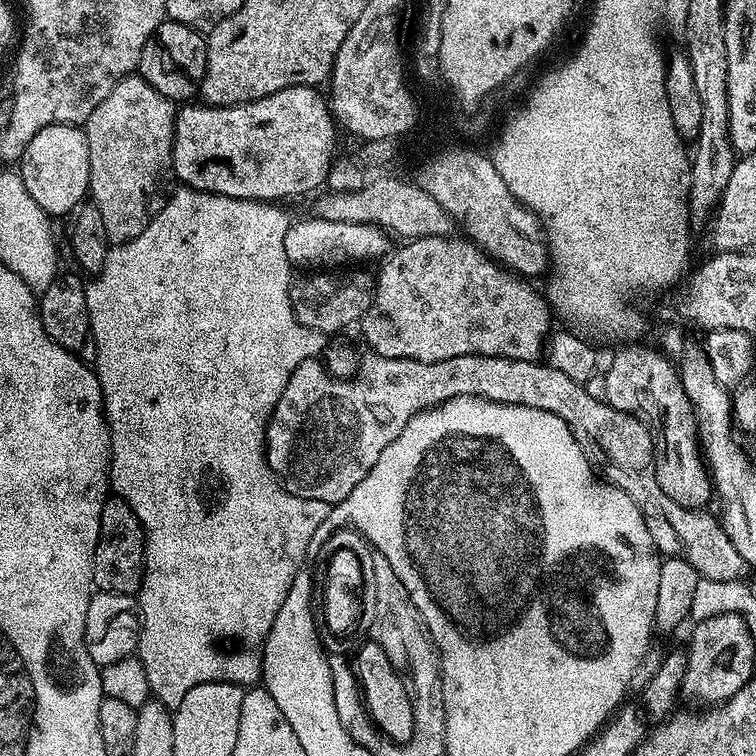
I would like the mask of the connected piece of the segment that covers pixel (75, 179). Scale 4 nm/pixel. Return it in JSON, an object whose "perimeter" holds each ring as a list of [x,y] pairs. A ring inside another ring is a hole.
{"perimeter":[[[51,124],[38,130],[20,155],[18,171],[22,182],[26,182],[26,190],[30,190],[30,198],[34,198],[49,217],[75,213],[90,192],[90,158],[85,129],[75,124]]]}

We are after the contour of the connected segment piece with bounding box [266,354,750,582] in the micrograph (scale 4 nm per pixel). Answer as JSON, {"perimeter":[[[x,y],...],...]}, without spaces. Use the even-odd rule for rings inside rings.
{"perimeter":[[[368,354],[368,357],[365,355],[359,361],[355,376],[351,379],[336,379],[319,359],[307,360],[294,370],[294,374],[290,374],[290,382],[286,382],[286,390],[282,390],[282,398],[278,398],[272,417],[268,419],[268,464],[290,495],[335,506],[352,493],[354,486],[358,486],[362,478],[371,473],[374,462],[378,462],[378,458],[382,458],[382,454],[387,452],[394,440],[402,434],[410,418],[426,411],[427,408],[435,408],[436,405],[459,396],[481,396],[490,402],[530,406],[534,410],[556,414],[558,418],[562,418],[562,422],[566,422],[566,426],[570,426],[574,438],[589,457],[597,465],[605,464],[608,467],[607,479],[619,491],[630,494],[646,522],[646,530],[650,530],[650,538],[661,557],[682,558],[690,562],[694,570],[698,570],[700,577],[712,579],[714,582],[745,579],[744,571],[748,572],[750,567],[735,549],[734,542],[725,532],[725,525],[721,522],[719,524],[708,510],[687,508],[674,502],[674,498],[670,498],[670,494],[666,494],[666,490],[658,486],[656,442],[651,427],[639,415],[610,404],[607,400],[593,398],[583,383],[568,377],[562,370],[552,368],[547,362],[511,360],[505,356],[459,356],[427,364],[417,360],[382,358]]]}

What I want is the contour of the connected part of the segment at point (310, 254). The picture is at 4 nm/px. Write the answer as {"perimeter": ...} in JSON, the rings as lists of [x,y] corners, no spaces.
{"perimeter":[[[319,218],[299,220],[286,230],[286,258],[300,270],[328,270],[335,260],[352,260],[348,262],[364,262],[360,260],[376,260],[387,257],[389,233],[375,224],[355,224],[354,222],[330,222]]]}

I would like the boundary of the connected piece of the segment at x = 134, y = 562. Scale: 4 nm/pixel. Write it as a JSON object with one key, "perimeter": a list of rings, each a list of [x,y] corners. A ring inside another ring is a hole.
{"perimeter":[[[113,495],[102,506],[98,546],[92,559],[92,583],[101,592],[136,596],[144,581],[144,528],[122,497]]]}

